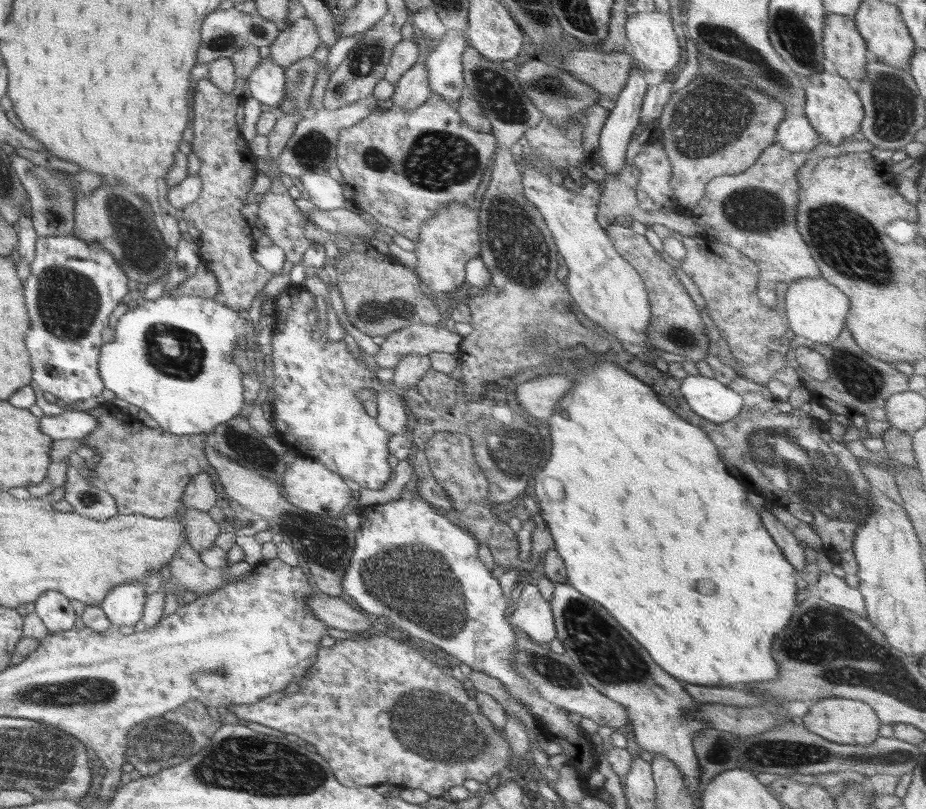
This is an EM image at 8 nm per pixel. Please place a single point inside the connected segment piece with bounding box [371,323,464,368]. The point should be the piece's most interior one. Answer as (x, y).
(418, 338)

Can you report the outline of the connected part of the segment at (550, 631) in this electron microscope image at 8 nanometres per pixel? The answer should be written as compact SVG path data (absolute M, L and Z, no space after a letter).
M527 579L521 591L519 603L508 613L508 622L520 627L536 643L552 642L557 638L557 630L551 604L541 597L535 581Z

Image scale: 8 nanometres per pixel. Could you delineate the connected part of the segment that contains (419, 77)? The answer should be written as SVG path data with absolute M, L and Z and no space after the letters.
M424 60L416 63L396 82L391 100L394 105L412 110L424 104L431 97L428 88L428 67Z

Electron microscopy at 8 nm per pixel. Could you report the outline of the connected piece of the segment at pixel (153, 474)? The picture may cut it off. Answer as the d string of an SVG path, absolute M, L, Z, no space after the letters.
M105 402L104 404L100 404L98 407L89 410L89 413L94 417L94 419L96 419L96 421L98 421L98 426L93 432L90 432L81 440L82 445L85 447L90 447L90 449L92 449L94 452L94 455L100 454L100 462L98 462L94 475L92 476L93 485L95 485L99 490L110 494L110 497L115 501L118 515L143 514L144 516L160 519L166 517L176 517L177 519L181 520L185 530L185 525L183 522L184 517L182 517L182 514L184 514L184 511L182 511L184 510L183 496L186 494L188 485L191 484L191 481L196 479L197 476L200 476L200 473L204 472L204 470L209 467L208 460L206 459L206 453L204 453L204 446L206 446L208 443L211 443L210 434L203 433L202 435L174 435L166 430L163 430L161 427L158 429L148 428L144 426L142 422L140 422L138 417L130 416L128 413L118 412L116 408L117 407L111 402Z

